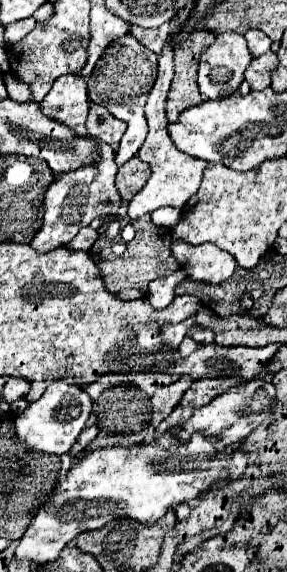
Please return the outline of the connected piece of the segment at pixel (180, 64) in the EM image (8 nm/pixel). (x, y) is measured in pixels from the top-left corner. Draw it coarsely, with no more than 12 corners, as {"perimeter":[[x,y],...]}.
{"perimeter":[[191,33],[175,49],[175,77],[167,95],[167,117],[203,101],[197,69],[217,35]]}

